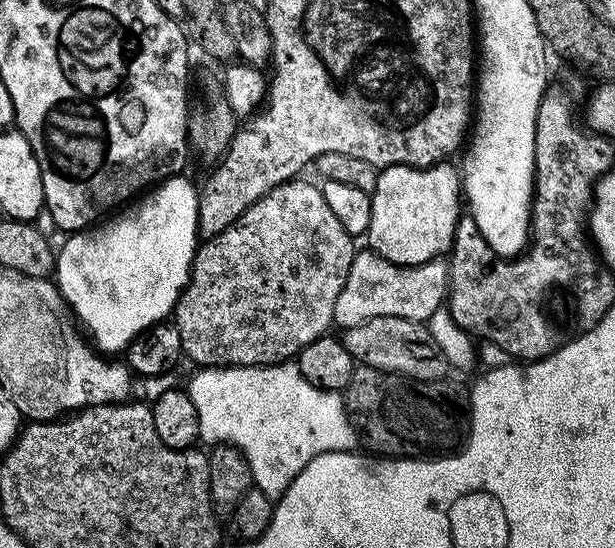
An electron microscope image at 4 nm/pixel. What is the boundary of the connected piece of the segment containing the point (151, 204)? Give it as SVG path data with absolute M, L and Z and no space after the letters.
M180 175L159 182L134 203L108 216L102 223L70 234L63 249L61 245L58 250L53 280L73 317L75 312L74 320L79 320L91 332L90 340L100 354L122 354L138 333L143 333L151 325L166 322L187 286L187 279L191 276L191 260L195 258L197 242L200 240L200 190L185 178Z

